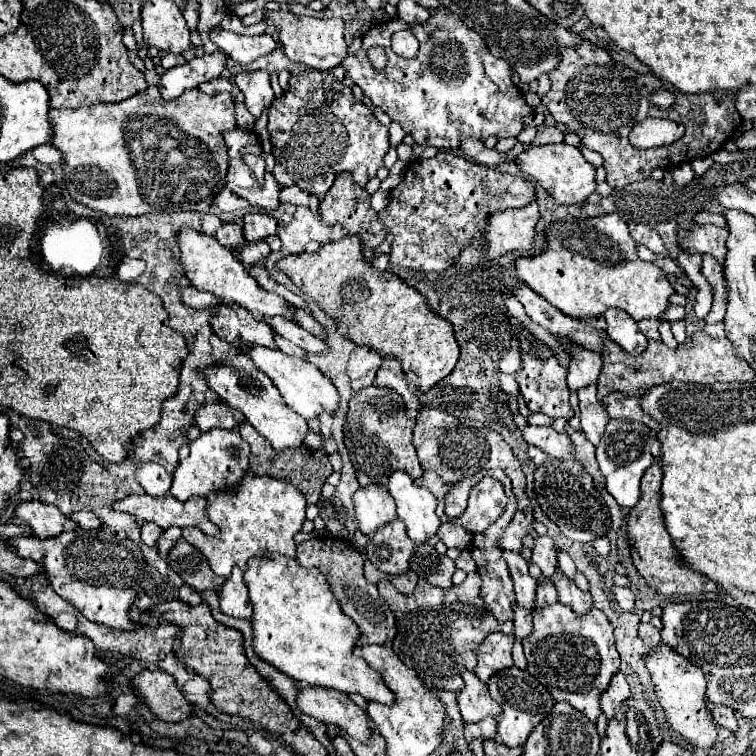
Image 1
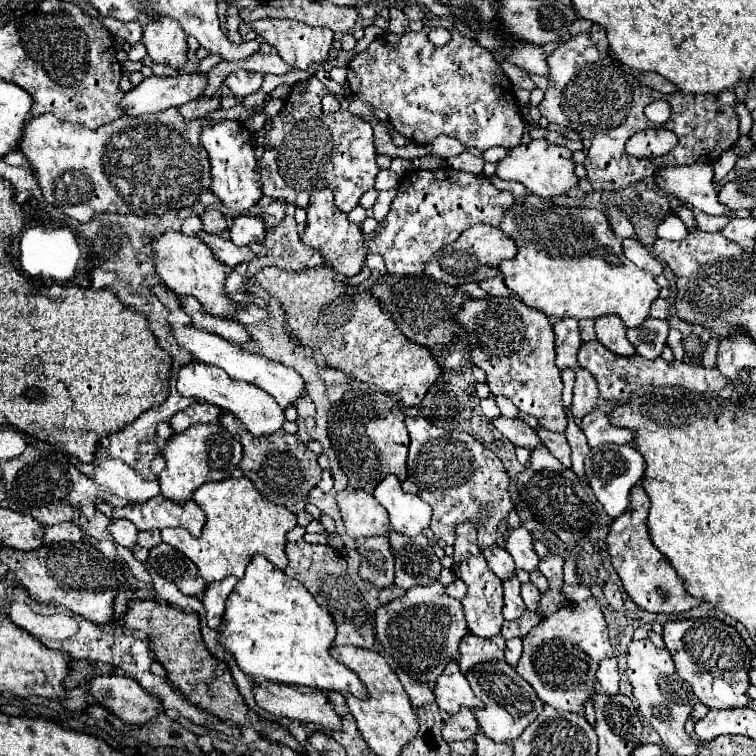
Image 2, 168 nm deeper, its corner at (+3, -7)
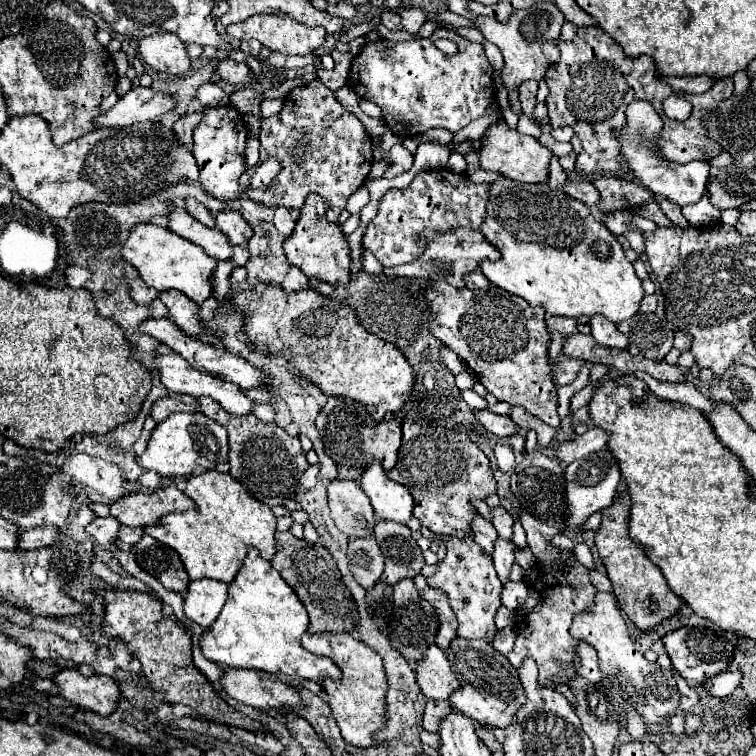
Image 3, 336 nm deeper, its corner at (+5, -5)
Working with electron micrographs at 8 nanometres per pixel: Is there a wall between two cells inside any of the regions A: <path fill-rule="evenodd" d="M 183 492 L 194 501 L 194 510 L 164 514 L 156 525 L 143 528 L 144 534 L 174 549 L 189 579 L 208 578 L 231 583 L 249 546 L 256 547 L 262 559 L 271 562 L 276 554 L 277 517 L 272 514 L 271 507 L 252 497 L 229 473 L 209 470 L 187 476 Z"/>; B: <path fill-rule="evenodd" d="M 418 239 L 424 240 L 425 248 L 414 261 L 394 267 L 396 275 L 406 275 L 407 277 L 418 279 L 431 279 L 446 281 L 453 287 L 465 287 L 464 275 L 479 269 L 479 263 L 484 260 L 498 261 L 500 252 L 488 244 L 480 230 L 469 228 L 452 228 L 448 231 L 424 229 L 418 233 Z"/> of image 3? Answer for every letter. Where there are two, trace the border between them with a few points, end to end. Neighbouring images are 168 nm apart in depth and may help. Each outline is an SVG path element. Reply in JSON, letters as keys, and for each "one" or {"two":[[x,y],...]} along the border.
{"A":"one","B":"one"}

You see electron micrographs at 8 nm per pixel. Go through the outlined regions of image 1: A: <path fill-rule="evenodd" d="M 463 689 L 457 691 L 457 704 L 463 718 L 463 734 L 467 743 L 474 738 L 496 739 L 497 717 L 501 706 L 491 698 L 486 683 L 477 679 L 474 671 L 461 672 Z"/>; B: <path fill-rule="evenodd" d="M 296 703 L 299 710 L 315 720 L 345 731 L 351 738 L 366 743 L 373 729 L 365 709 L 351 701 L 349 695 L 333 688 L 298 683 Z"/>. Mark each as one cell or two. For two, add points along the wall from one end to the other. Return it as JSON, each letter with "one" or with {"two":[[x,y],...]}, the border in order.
{"A":{"two":[[496,718],[486,715],[477,721],[464,723]]},"B":"one"}

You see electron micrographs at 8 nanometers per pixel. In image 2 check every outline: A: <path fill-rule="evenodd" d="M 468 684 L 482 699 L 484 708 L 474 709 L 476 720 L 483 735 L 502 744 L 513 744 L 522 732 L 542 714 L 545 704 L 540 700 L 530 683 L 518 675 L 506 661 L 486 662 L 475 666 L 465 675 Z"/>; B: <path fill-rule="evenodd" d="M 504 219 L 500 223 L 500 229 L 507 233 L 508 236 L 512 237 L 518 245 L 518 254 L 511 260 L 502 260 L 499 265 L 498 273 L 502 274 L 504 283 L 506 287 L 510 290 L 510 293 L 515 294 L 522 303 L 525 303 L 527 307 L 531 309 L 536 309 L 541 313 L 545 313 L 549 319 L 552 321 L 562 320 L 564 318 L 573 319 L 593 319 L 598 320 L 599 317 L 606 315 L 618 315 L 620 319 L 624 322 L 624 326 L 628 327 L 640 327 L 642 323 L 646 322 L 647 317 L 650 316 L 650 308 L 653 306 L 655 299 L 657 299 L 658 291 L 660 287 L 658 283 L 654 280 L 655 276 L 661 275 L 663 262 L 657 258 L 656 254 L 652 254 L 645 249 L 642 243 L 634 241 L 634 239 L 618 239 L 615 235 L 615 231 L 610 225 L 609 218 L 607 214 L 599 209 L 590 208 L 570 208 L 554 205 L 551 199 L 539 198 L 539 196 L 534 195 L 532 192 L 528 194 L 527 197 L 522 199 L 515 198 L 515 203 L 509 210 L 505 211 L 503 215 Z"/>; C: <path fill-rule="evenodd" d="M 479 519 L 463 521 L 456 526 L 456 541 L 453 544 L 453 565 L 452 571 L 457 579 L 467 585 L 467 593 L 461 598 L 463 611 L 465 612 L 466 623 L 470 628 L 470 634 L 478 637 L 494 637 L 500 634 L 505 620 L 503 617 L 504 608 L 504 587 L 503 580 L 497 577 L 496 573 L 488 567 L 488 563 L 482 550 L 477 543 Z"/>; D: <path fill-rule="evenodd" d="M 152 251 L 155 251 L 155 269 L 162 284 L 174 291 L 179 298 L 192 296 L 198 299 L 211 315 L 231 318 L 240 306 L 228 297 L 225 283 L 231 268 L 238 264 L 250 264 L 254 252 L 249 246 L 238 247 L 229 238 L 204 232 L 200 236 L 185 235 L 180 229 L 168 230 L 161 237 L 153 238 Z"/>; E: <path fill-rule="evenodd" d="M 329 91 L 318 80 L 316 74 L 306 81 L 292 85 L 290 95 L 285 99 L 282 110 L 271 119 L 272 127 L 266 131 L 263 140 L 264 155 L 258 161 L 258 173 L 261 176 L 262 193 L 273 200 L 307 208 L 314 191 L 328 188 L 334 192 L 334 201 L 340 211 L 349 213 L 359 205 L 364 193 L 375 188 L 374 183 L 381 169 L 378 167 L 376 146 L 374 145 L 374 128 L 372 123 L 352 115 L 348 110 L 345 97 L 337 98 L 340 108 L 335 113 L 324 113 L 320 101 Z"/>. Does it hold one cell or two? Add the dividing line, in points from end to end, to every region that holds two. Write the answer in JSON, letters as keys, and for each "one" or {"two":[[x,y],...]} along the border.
{"A":"one","B":{"two":[[623,240],[623,253],[637,266],[647,270],[654,276]]},"C":"one","D":{"two":[[199,236],[211,250],[211,253],[230,268]]},"E":"one"}

